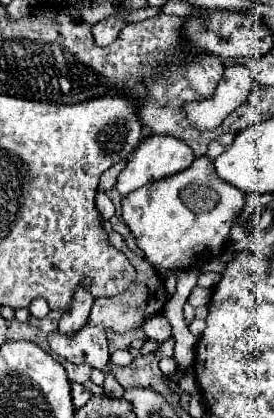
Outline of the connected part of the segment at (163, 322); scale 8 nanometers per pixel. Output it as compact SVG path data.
M162 313L150 317L142 326L149 340L163 342L171 336L172 328L169 321Z

